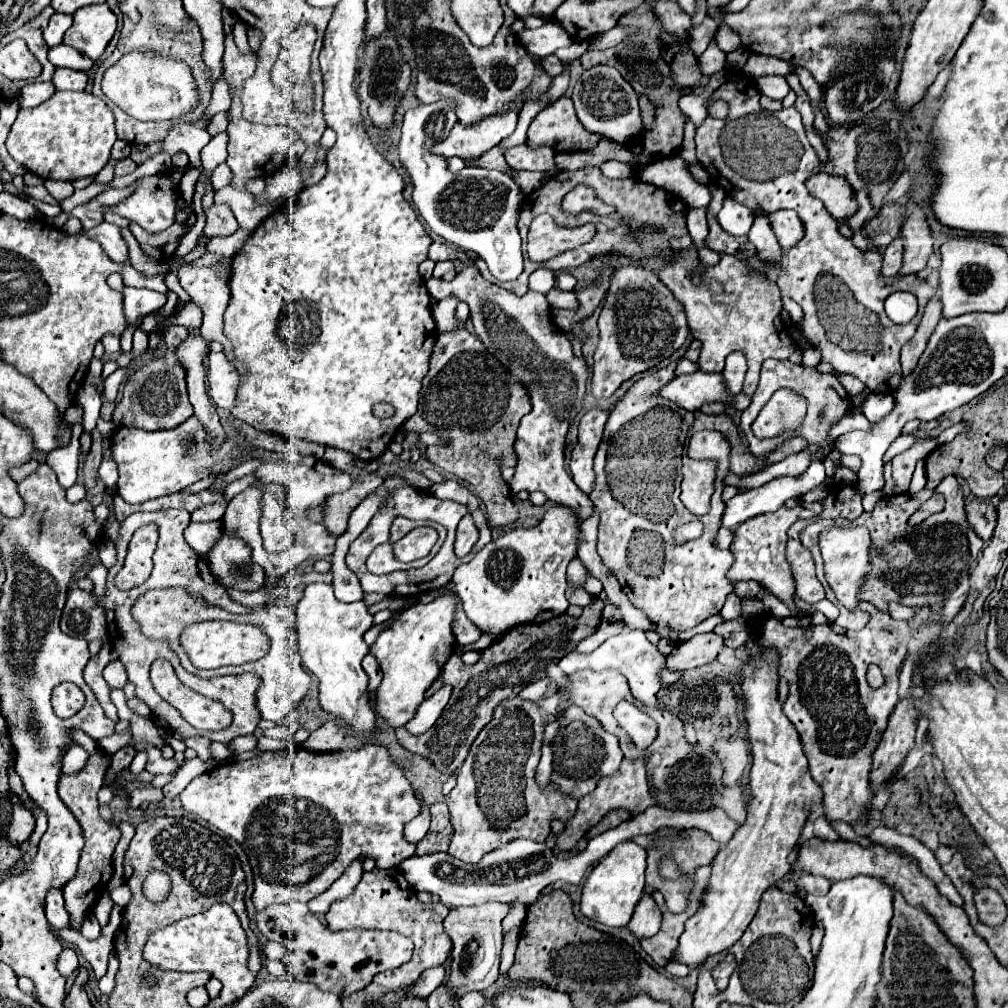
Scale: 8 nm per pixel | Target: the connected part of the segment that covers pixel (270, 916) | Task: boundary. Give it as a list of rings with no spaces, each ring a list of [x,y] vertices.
[[[298,901],[268,905],[268,909],[256,911],[256,925],[270,941],[280,941],[288,947],[284,961],[294,979],[314,983],[324,991],[336,993],[338,997],[364,989],[380,971],[400,967],[412,957],[414,947],[408,937],[392,931],[330,931],[318,921],[306,903]]]

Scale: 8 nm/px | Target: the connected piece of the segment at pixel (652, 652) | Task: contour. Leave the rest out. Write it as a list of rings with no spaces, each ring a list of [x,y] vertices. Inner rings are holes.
[[[624,629],[622,633],[606,639],[598,649],[594,649],[592,653],[578,653],[578,651],[572,651],[568,655],[564,655],[560,661],[558,661],[558,667],[566,673],[566,675],[572,675],[580,669],[592,669],[592,671],[604,671],[604,669],[612,669],[612,671],[618,671],[622,673],[626,679],[628,679],[628,685],[632,689],[632,695],[646,703],[646,705],[652,705],[656,707],[656,693],[660,691],[662,687],[662,681],[660,681],[660,673],[666,669],[666,655],[658,651],[658,647],[654,647],[644,631],[638,631],[638,629]]]

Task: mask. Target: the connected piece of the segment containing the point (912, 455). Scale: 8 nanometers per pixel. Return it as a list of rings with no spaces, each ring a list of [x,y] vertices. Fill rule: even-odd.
[[[934,439],[928,441],[918,441],[916,445],[912,445],[908,451],[896,455],[892,459],[892,479],[894,479],[894,493],[904,493],[908,491],[914,467],[920,459],[926,459],[928,453],[932,453],[932,449],[938,443]]]

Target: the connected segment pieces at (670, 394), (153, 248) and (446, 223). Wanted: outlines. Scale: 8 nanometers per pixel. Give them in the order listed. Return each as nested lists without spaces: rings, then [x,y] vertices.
[[[702,369],[680,375],[672,379],[662,391],[660,397],[664,401],[670,401],[678,407],[684,407],[688,411],[698,411],[706,403],[724,403],[726,407],[732,405],[734,395],[728,391],[724,375],[718,373],[704,373]]]
[[[132,223],[130,231],[134,233],[134,237],[140,243],[144,253],[148,253],[150,257],[154,257],[158,261],[166,261],[164,257],[172,257],[174,255],[176,247],[180,243],[180,237],[186,233],[186,227],[174,223],[164,233],[144,233],[144,229],[140,229],[136,223]]]
[[[448,101],[418,105],[404,113],[398,159],[412,179],[414,205],[436,235],[464,251],[474,251],[486,261],[490,273],[498,281],[514,281],[522,273],[520,233],[516,223],[524,193],[500,171],[496,173],[496,181],[486,181],[486,185],[466,185],[466,181],[456,181],[458,175],[448,171],[448,159],[432,157],[432,143],[444,141],[456,121],[458,117]]]

